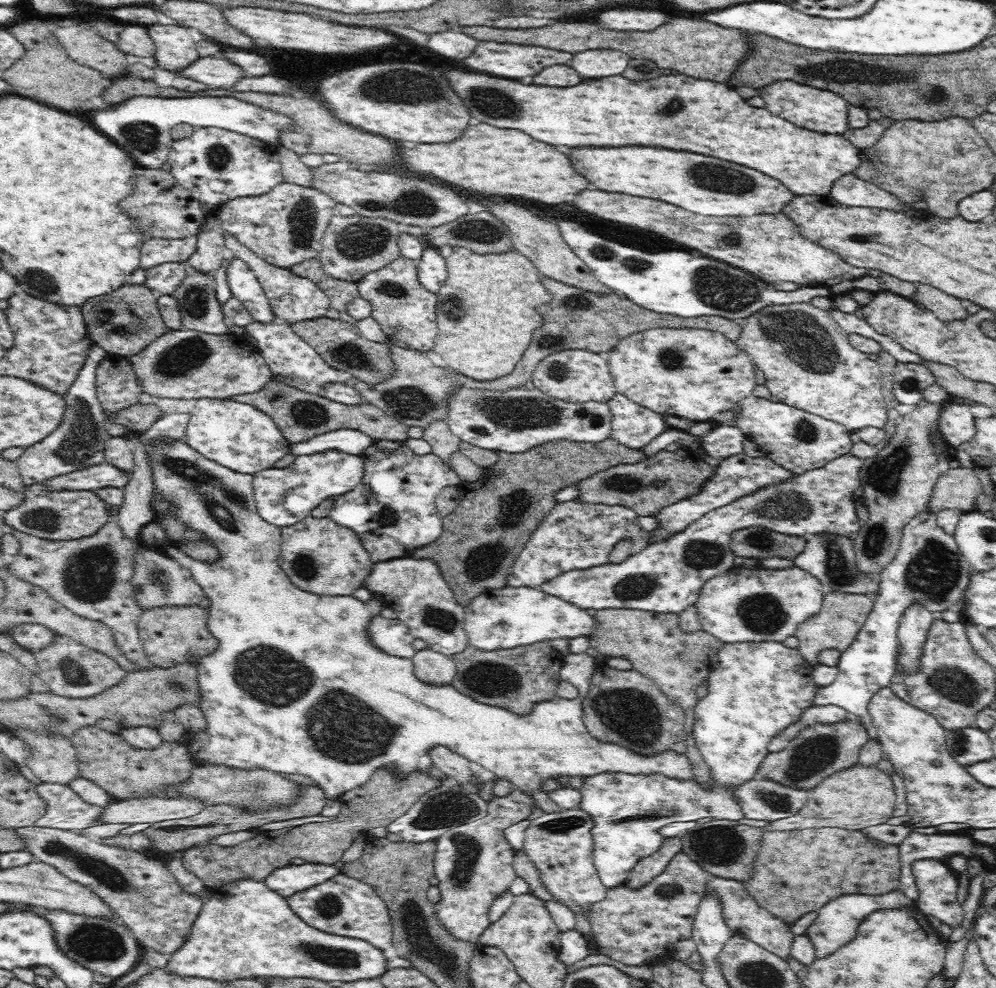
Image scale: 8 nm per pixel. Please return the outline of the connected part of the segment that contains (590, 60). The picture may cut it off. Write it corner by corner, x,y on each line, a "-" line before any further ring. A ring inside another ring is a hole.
586,50
576,54
570,66
584,78
618,76
628,68
628,56
616,50

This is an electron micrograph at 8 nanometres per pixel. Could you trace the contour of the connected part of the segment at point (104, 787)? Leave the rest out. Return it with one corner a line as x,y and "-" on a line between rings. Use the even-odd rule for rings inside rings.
96,725
79,728
70,740
75,745
81,778
114,800
188,797
178,791
178,786
190,778
196,763
192,762
187,747
178,742
162,740
152,750
136,750
121,734
102,730
-
128,748
132,748
132,768
128,768

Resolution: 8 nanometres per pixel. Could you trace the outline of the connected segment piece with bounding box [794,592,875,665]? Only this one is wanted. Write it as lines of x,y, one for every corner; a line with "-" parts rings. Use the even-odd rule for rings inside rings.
830,592
824,595
818,614
804,620
796,629
795,637
799,640
797,650
802,657
815,665
819,662
819,653
828,650
844,651
850,647
852,640
859,634
860,628
866,622
868,613
872,612
875,602
864,594

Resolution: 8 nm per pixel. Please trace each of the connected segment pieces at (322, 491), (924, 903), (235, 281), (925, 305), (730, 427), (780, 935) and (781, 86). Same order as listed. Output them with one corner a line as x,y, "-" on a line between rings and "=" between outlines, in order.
340,451
302,455
296,458
292,466
267,468
253,474
257,512
263,520
280,529
293,526
307,518
323,500
335,498
358,486
364,471
362,455
349,455
=
939,859
917,860
912,863
912,872
919,888
919,897
914,902
919,915
940,919
952,930
960,927
965,914
956,897
958,877
=
232,256
227,260
225,271
232,297
245,304
254,321
270,322
275,319
262,285
244,260
=
916,284
918,295
912,300
923,309
933,313
941,321
964,320
969,313
963,308
962,300
946,295
940,289
930,285
=
718,424
713,426
708,434
700,436
700,448
714,458
728,458
743,452
743,442
746,436
734,424
=
712,877
707,882
707,892
717,894
721,907
723,908
723,917
726,924
733,930
734,935
744,937
752,942
759,944
762,948
776,953
788,962
791,958
791,946
795,937
792,933
791,924
784,922
782,918
768,912
768,909
761,907
742,885
742,881
726,879
722,877
=
779,80
759,89
764,107
772,114
788,120
800,128
812,129
814,132
846,134
849,128
848,102
840,95
798,84
793,80

